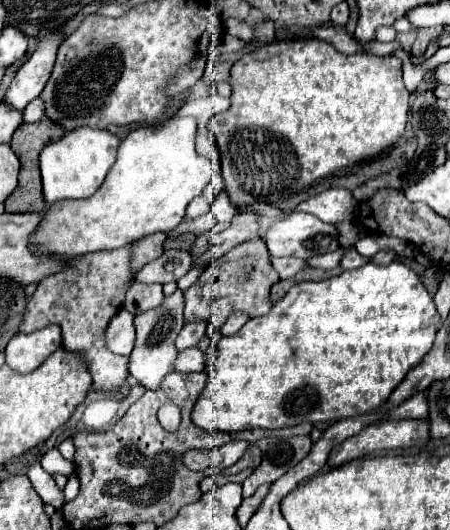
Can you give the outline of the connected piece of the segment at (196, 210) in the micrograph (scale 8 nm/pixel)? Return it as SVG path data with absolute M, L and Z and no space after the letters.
M193 199L193 201L187 205L185 217L187 217L187 219L197 219L197 217L205 215L207 211L209 211L209 205L205 203L205 199Z

